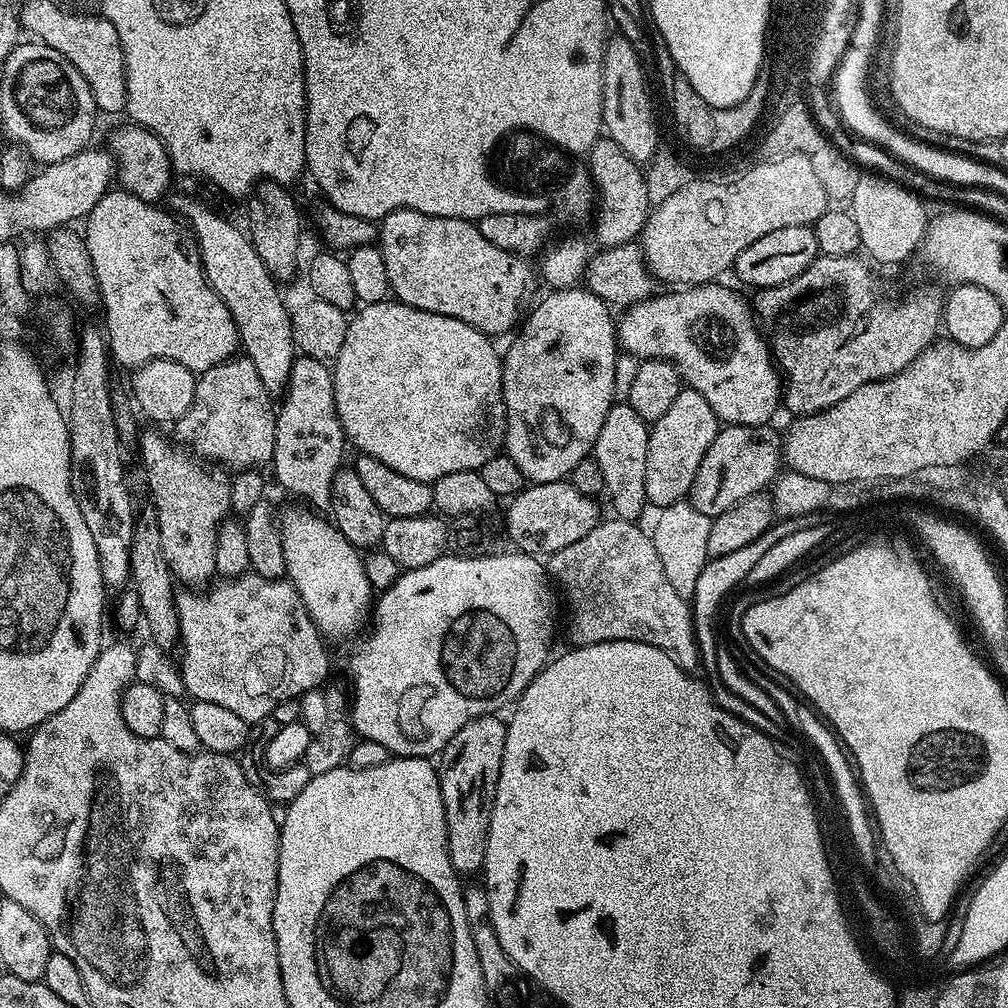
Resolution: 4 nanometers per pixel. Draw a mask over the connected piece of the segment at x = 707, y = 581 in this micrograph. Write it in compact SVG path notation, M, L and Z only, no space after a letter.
M811 512L805 516L798 518L790 518L789 520L780 520L773 523L772 527L766 530L766 534L762 534L760 538L754 538L754 542L750 542L747 546L741 546L739 550L734 550L730 554L722 554L721 556L711 557L707 561L704 569L700 573L697 582L697 588L694 590L690 599L690 607L692 609L692 618L694 621L694 635L696 638L696 646L700 650L700 658L703 667L708 670L715 669L716 666L716 649L718 641L712 633L712 623L716 620L716 611L720 608L720 603L728 596L731 588L736 588L745 583L747 574L762 559L762 554L766 550L770 550L772 546L776 546L782 538L789 537L790 534L797 533L798 530L805 530L810 526L817 526L822 520L820 512Z

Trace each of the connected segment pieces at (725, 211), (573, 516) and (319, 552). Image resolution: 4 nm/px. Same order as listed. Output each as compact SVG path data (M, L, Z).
M790 155L787 160L778 159L779 164L768 163L768 168L756 165L752 166L756 172L751 172L748 167L741 171L741 176L737 180L732 180L729 184L719 184L716 180L699 180L693 178L688 185L682 186L674 191L670 197L664 201L657 203L655 207L649 211L648 220L644 223L644 230L638 237L638 243L641 252L644 253L644 260L648 264L648 271L652 273L657 281L665 280L668 286L691 286L694 284L710 284L713 283L724 271L731 269L735 265L738 254L742 254L742 250L746 250L746 246L750 246L750 242L758 242L758 238L762 238L765 234L770 234L774 230L786 230L786 226L802 226L803 224L815 225L818 218L822 218L822 214L828 211L830 207L830 199L827 191L823 189L823 184L819 182L817 175L814 174L814 167L808 165L808 160L800 160L800 156Z
M567 479L550 481L545 484L525 486L507 501L508 513L504 516L504 528L512 539L511 547L527 556L550 558L566 546L574 546L578 538L586 538L594 526L601 523L600 508L593 497L574 490Z
M307 506L300 508L288 508L279 517L280 537L284 547L284 558L286 566L284 571L289 584L298 590L310 618L316 623L316 629L320 635L332 640L344 640L347 636L355 637L360 627L365 627L370 616L370 609L374 604L374 589L370 581L366 578L364 569L364 557L346 538L340 533L335 524L324 520L323 515L317 514Z

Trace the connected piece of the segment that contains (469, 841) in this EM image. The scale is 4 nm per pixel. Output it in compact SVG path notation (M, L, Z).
M493 714L466 722L466 726L462 726L462 730L458 730L454 738L450 738L450 742L438 756L440 789L448 831L448 853L454 870L464 878L471 872L479 873L486 858L490 814L508 733L507 723L503 719L499 720L500 718Z

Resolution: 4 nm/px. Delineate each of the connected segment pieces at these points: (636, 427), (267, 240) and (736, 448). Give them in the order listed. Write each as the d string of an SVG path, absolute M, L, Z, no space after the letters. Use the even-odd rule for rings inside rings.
M626 402L613 403L606 420L593 444L591 459L598 462L602 470L604 492L612 503L617 517L636 522L642 508L648 504L646 498L646 446L648 445L649 421L644 420Z
M260 180L246 197L248 228L254 250L269 274L278 282L288 280L296 272L296 259L300 256L300 208L289 189L273 180Z
M741 424L721 427L714 442L710 442L710 450L706 450L706 458L702 458L702 466L698 466L686 497L694 510L709 517L717 516L742 502L742 498L750 498L750 494L763 492L771 485L782 468L782 440L770 429Z

